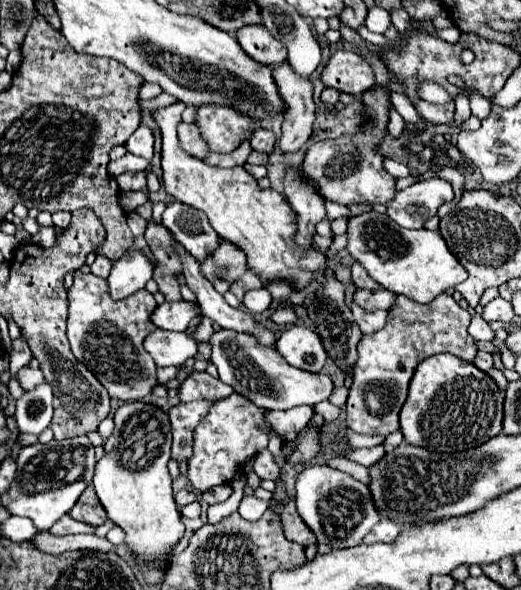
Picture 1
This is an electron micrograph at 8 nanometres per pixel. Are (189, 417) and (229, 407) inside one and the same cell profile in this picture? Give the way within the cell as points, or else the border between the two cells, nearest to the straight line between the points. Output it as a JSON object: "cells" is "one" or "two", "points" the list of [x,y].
{"cells":"two","points":[[188,462],[193,456],[195,429],[205,419],[211,407],[216,403],[216,400]]}

